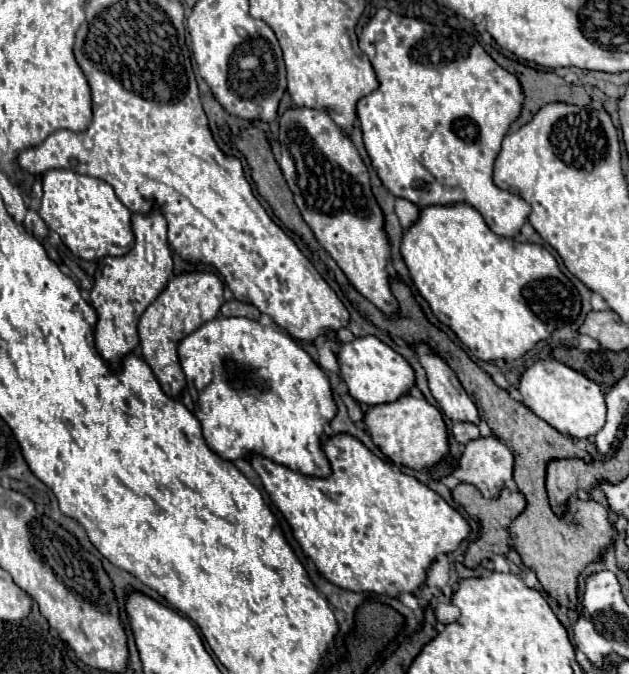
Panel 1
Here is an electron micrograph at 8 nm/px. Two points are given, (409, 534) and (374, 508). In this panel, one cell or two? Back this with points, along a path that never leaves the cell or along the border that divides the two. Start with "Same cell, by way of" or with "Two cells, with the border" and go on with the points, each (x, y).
Same cell, by way of (405, 523), (397, 522)

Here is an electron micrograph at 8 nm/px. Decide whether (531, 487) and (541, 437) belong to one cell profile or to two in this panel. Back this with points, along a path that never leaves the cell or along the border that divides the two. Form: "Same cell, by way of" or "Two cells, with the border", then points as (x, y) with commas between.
Same cell, by way of (531, 463)

